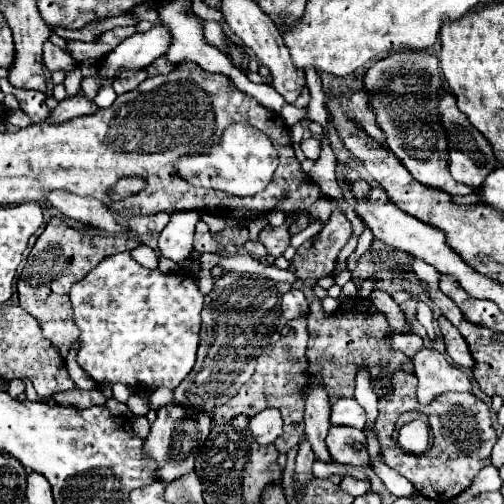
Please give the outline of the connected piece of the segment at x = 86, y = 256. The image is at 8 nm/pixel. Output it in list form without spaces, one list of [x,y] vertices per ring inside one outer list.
[[[51,218],[37,238],[35,246],[27,256],[27,264],[19,276],[17,292],[19,306],[23,306],[31,316],[35,316],[43,328],[43,336],[49,338],[63,356],[67,356],[71,342],[79,338],[79,328],[75,326],[69,302],[69,290],[73,284],[83,280],[103,258],[111,254],[133,250],[139,246],[139,240],[131,240],[125,236],[99,236],[81,230],[73,230],[65,220]]]

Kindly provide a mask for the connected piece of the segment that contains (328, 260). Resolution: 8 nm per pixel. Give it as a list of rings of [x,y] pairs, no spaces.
[[[337,210],[323,230],[297,248],[293,270],[303,286],[315,286],[321,276],[333,272],[335,260],[351,236],[351,222]]]

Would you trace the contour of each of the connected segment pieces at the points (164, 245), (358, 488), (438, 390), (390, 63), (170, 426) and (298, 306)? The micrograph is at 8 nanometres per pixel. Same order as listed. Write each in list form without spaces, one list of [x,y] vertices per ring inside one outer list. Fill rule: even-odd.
[[[199,212],[171,214],[169,224],[159,234],[159,250],[163,258],[173,260],[175,264],[189,258],[193,250],[193,232],[197,220],[199,220]]]
[[[343,478],[341,482],[341,490],[345,490],[351,496],[363,496],[371,490],[371,482],[369,480],[355,480],[355,478]]]
[[[421,350],[413,358],[415,376],[419,380],[419,402],[427,404],[435,396],[445,392],[469,392],[469,378],[455,366],[451,366],[437,350]]]
[[[395,52],[385,56],[383,60],[377,60],[367,68],[363,74],[363,88],[371,96],[371,110],[375,110],[375,118],[379,122],[379,128],[387,134],[387,148],[403,162],[403,166],[413,174],[415,180],[419,180],[425,186],[439,188],[451,196],[467,196],[473,192],[471,186],[455,182],[447,170],[447,134],[439,118],[439,94],[445,86],[441,78],[439,58],[435,54],[427,52]]]
[[[167,402],[157,410],[157,420],[151,424],[151,432],[145,440],[145,452],[157,462],[159,482],[173,482],[193,470],[195,458],[203,442],[207,440],[211,430],[211,416],[201,414],[197,410],[187,410],[187,406],[175,406],[175,402]]]
[[[293,288],[291,292],[287,292],[281,298],[281,314],[285,320],[293,320],[293,318],[301,318],[301,316],[309,316],[309,302],[303,296],[303,290]]]

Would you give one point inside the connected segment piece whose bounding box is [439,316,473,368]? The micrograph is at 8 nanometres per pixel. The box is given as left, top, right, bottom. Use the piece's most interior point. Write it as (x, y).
(455, 343)

